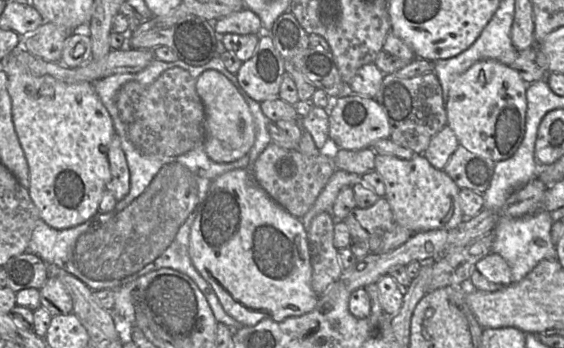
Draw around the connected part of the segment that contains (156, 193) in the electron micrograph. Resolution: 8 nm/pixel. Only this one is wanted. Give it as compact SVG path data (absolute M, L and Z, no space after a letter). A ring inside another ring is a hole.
M153 58L139 72L120 73L92 83L95 93L108 110L115 129L115 137L124 152L130 176L128 194L111 212L98 211L86 222L67 229L55 229L38 218L32 230L27 251L45 263L52 263L74 275L93 291L117 289L156 269L172 268L189 276L204 294L218 323L235 329L244 327L222 308L210 285L195 269L189 258L188 245L193 213L207 193L211 182L224 172L234 170L238 160L215 162L209 159L203 145L173 157L148 156L138 151L127 136L115 103L118 90L129 81L143 85L152 83L165 70L180 67L198 78L206 70L215 70L226 76L237 88L235 74L229 72L220 58L202 66L192 66L182 60L164 62Z

